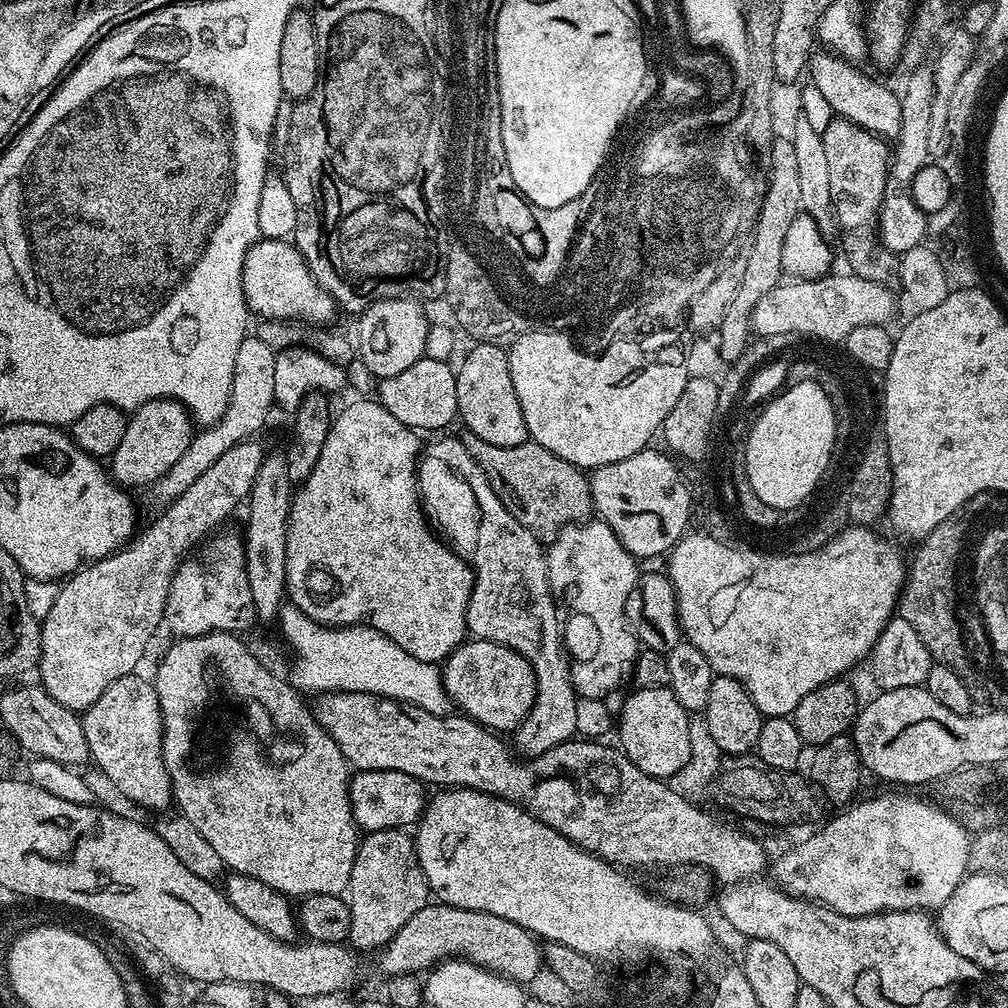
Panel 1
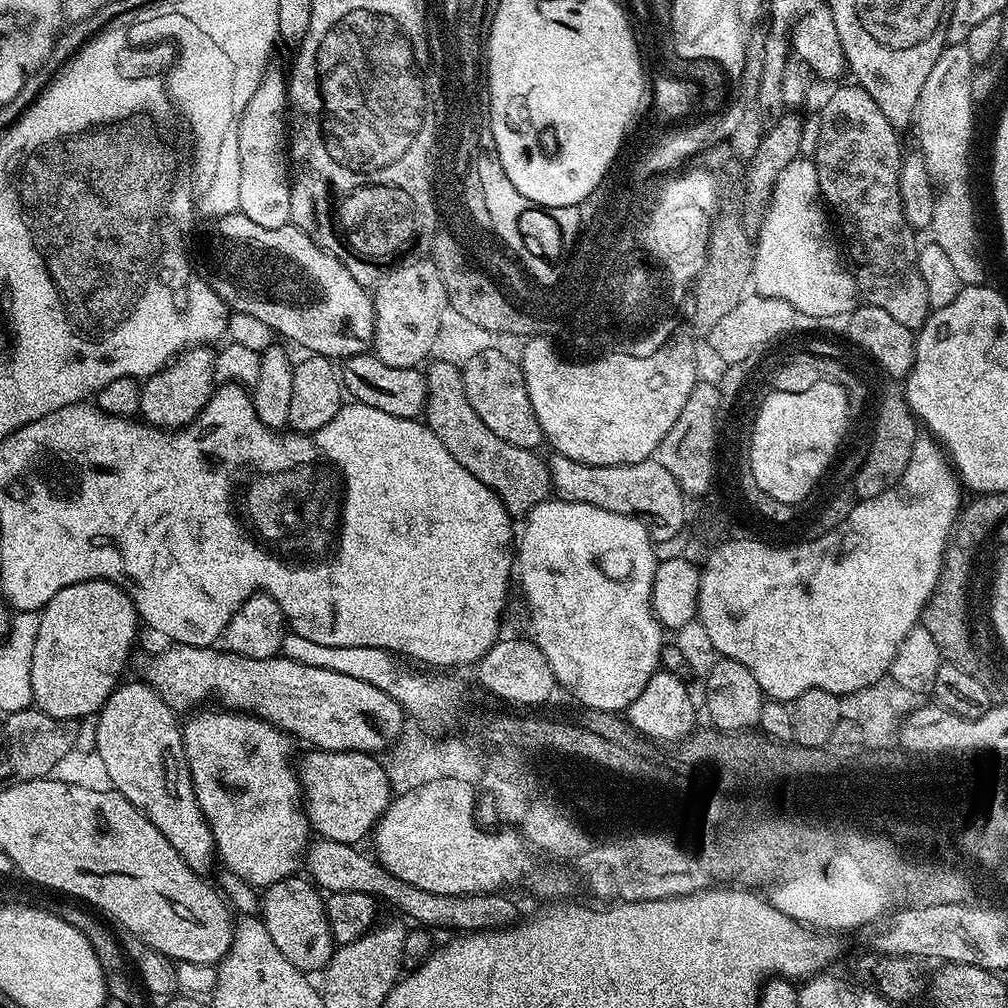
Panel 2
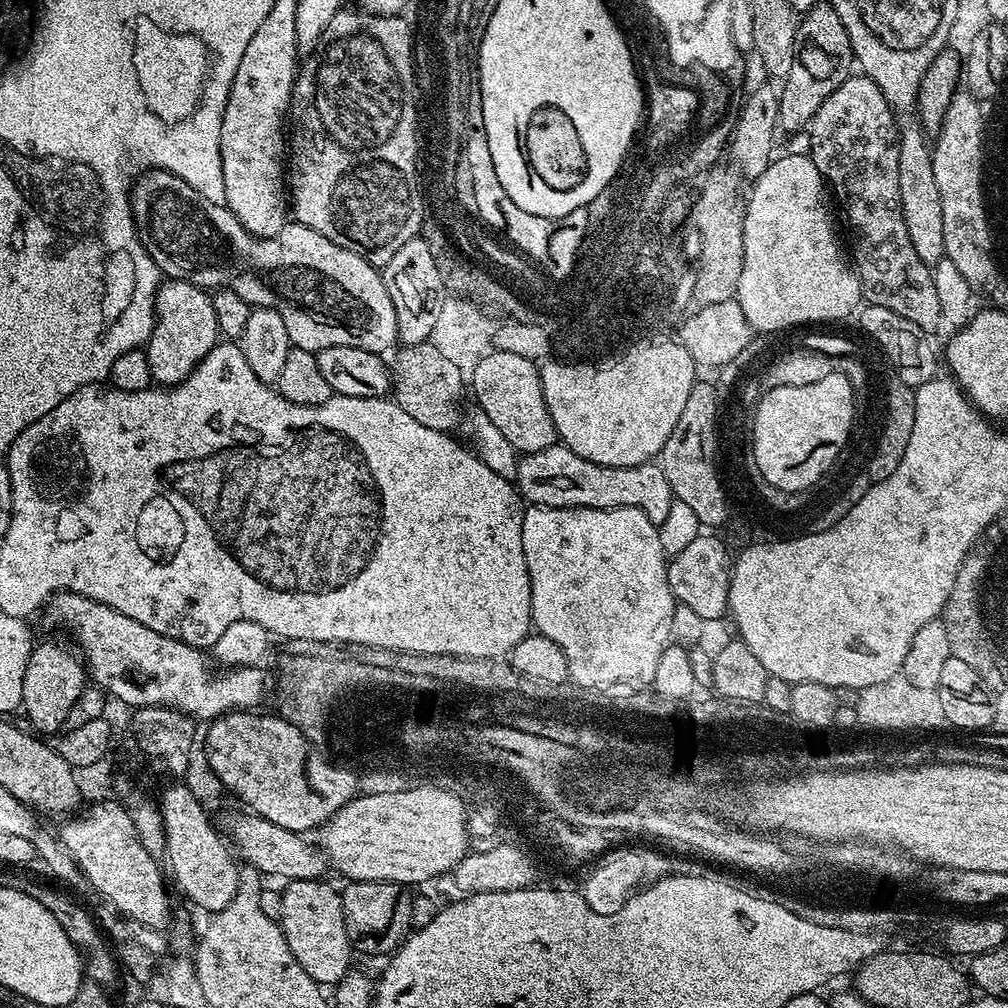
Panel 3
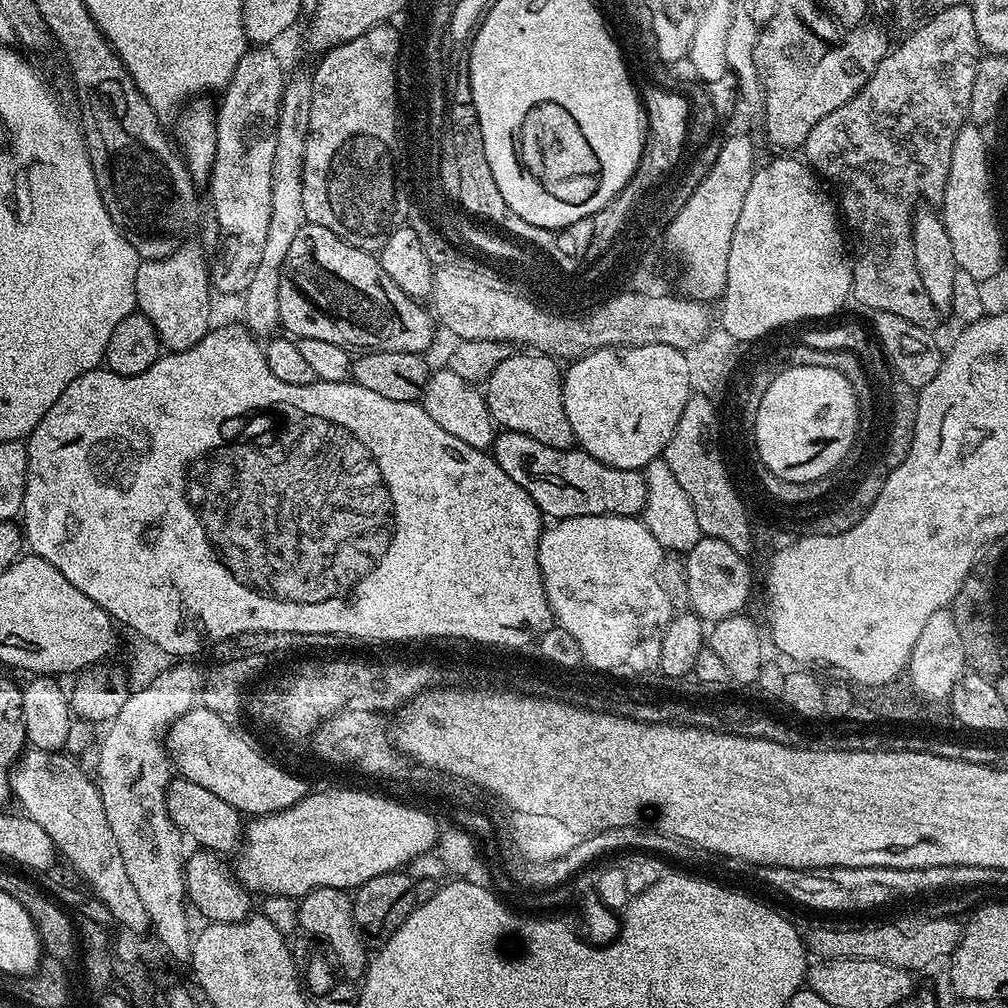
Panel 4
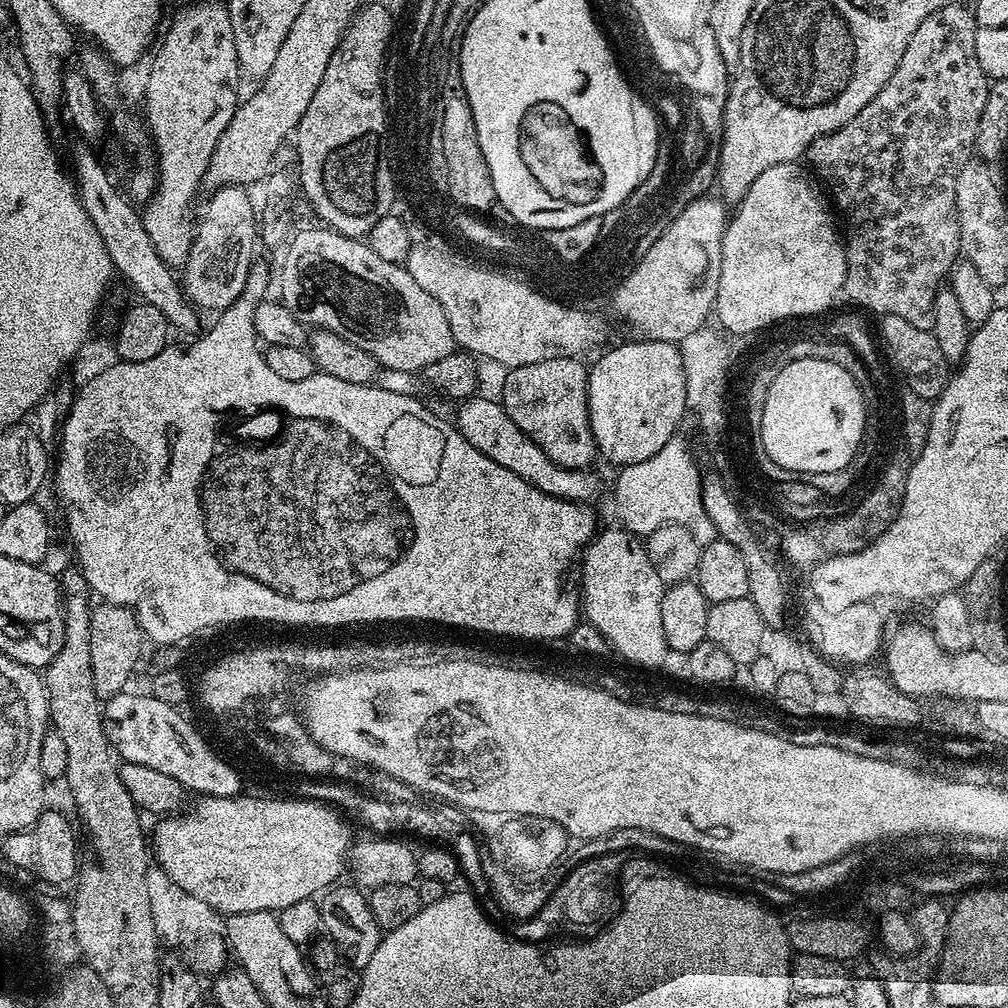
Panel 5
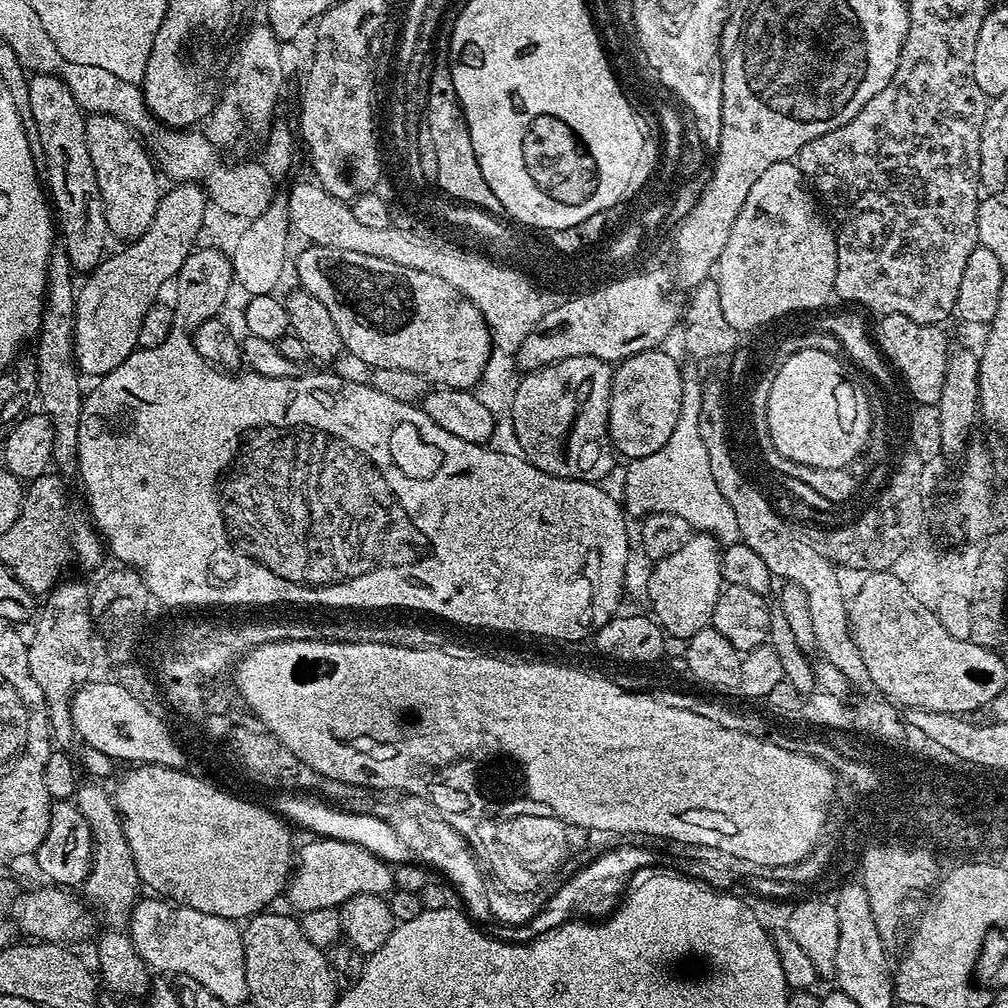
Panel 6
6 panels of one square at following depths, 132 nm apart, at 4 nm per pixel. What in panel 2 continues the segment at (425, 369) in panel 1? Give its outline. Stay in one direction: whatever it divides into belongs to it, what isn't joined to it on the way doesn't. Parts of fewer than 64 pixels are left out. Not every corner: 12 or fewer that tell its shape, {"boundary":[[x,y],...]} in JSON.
{"boundary":[[374,354],[339,369],[355,403],[407,420],[423,413],[419,367],[386,366]]}

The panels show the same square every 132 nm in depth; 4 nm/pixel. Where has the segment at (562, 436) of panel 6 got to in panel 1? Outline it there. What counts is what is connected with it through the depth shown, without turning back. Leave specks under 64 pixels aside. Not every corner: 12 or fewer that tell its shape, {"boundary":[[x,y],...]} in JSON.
{"boundary":[[473,343],[458,420],[490,446],[529,443],[508,354]]}

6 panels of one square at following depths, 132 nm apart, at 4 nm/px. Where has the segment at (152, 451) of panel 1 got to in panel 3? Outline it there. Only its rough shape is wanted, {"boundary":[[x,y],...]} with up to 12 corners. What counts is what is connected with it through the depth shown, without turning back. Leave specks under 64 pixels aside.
{"boundary":[[165,279],[146,345],[160,386],[182,383],[221,339],[203,288]]}

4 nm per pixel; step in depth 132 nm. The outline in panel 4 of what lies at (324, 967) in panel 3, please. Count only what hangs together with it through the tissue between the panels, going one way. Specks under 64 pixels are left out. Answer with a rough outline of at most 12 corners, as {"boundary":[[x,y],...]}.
{"boundary":[[315,888],[300,928],[321,940],[345,981],[368,971],[370,952],[343,888]]}

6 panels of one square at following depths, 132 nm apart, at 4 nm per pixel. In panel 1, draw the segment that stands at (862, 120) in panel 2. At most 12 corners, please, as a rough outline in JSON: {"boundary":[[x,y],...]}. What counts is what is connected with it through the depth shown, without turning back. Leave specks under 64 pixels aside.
{"boundary":[[843,118],[820,136],[851,275],[891,281],[889,145]]}

